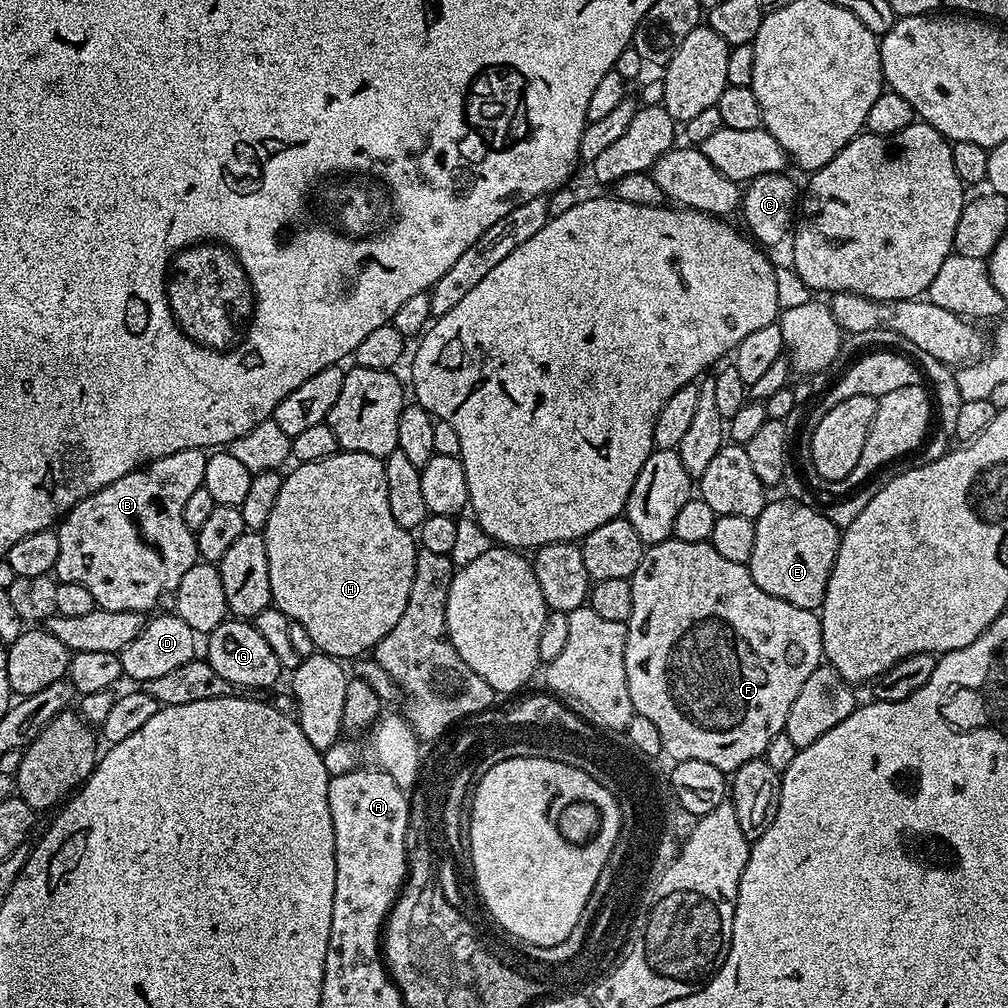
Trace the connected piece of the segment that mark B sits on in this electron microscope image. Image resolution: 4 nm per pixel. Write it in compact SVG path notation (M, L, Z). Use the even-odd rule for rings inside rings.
M202 448L178 450L166 458L151 460L142 468L110 482L93 496L78 502L59 521L55 529L58 538L58 562L54 576L61 584L78 582L90 590L98 608L106 610L130 610L141 614L156 604L159 596L175 593L182 574L198 563L196 537L186 526L182 510L190 494L202 487L209 453Z

